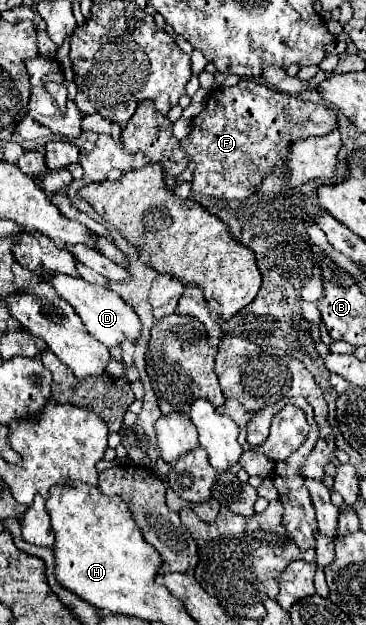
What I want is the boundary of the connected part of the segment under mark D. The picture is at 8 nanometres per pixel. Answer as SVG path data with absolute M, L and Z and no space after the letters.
M49 272L49 284L55 288L55 292L63 300L67 300L75 308L75 312L87 326L87 332L99 342L103 342L105 346L119 346L123 340L131 340L131 342L139 340L139 334L141 334L139 316L115 292L99 284L89 284L83 278L73 278L73 276L63 276L63 274L53 274L53 272Z

